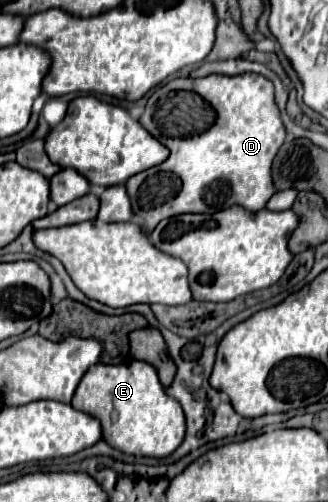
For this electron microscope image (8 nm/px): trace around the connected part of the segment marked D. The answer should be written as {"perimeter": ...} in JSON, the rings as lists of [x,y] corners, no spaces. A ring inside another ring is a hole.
{"perimeter":[[[241,73],[235,77],[209,75],[203,79],[173,79],[151,93],[139,121],[171,151],[167,161],[127,181],[133,213],[143,221],[147,233],[153,231],[161,219],[183,213],[215,213],[231,205],[261,211],[267,207],[271,195],[275,195],[271,165],[285,141],[285,125],[275,101],[275,87],[263,75]]]}

